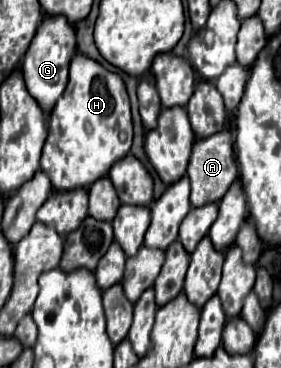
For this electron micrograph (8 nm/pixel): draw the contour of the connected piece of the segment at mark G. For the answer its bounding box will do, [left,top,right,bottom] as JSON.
[22,16,76,114]

